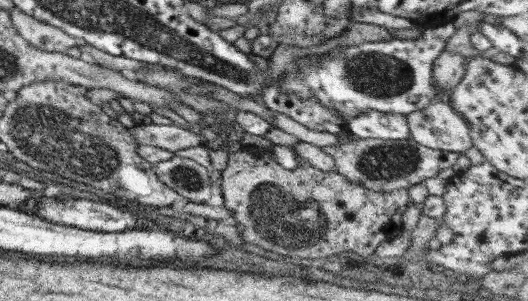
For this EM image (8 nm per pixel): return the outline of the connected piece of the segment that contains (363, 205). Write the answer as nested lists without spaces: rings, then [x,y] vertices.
[[[294,145],[291,147],[296,160],[300,161],[294,170],[281,167],[276,156],[263,147],[242,146],[239,152],[229,154],[227,164],[221,170],[219,191],[223,194],[224,206],[237,219],[238,226],[243,227],[243,240],[262,246],[276,256],[316,259],[332,253],[356,252],[367,257],[375,252],[380,242],[394,239],[404,232],[400,216],[414,204],[409,189],[376,192],[350,182],[335,168],[328,172],[316,169],[298,156]]]

